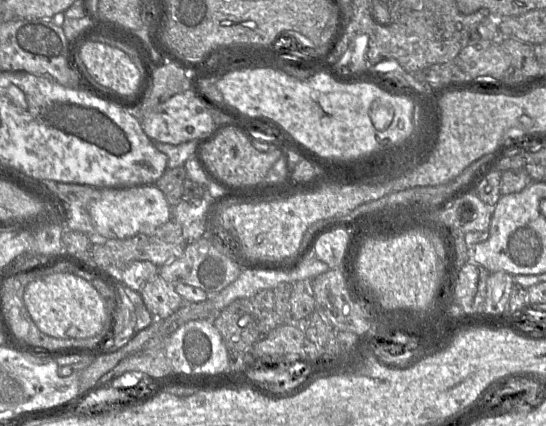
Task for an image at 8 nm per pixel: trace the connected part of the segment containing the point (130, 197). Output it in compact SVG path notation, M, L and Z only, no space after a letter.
M156 184L132 188L100 189L98 198L89 206L89 215L100 240L132 238L145 229L156 229L172 218L172 208Z

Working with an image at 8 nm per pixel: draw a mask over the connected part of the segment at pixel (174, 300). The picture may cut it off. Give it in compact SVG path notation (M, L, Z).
M159 274L149 280L139 293L155 319L166 319L183 304L183 298L174 290L174 285L166 282Z

